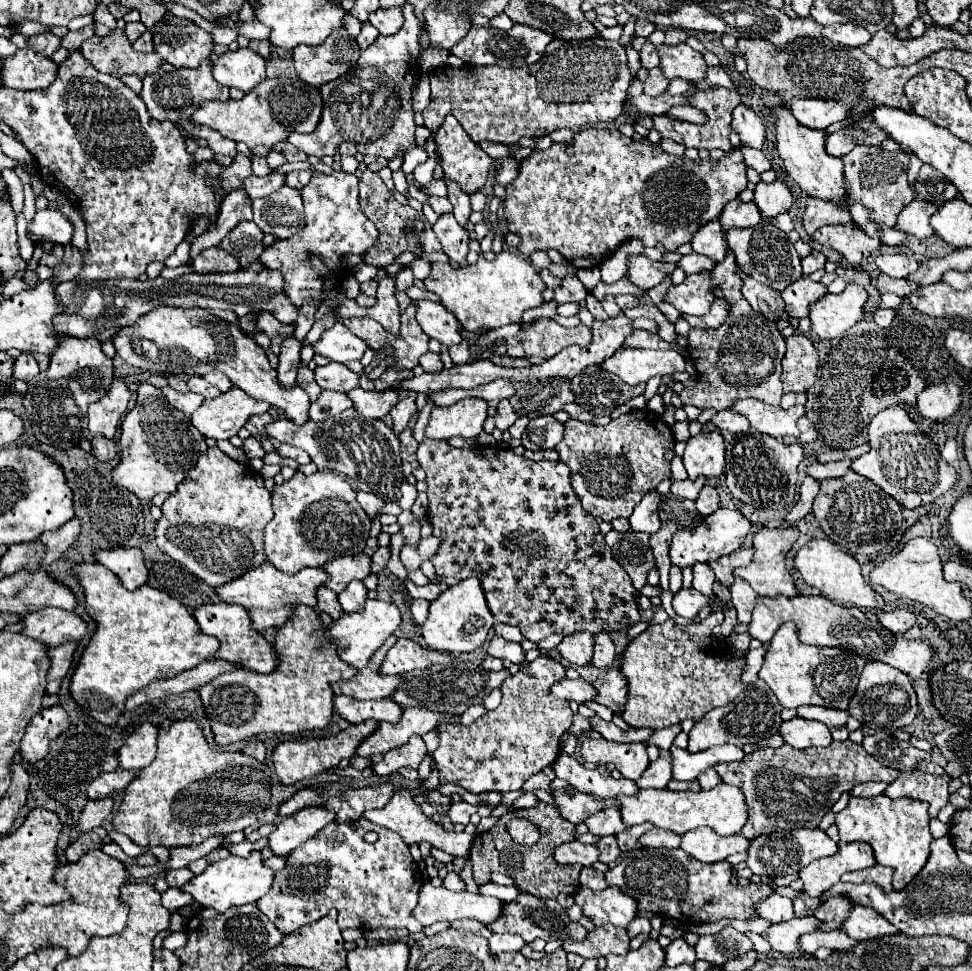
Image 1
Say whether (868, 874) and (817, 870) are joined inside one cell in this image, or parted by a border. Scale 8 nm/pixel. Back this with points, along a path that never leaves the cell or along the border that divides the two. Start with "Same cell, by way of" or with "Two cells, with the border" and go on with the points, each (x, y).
Two cells, with the border (841, 880), (841, 878), (846, 873), (859, 871), (868, 867), (873, 867), (876, 864)

